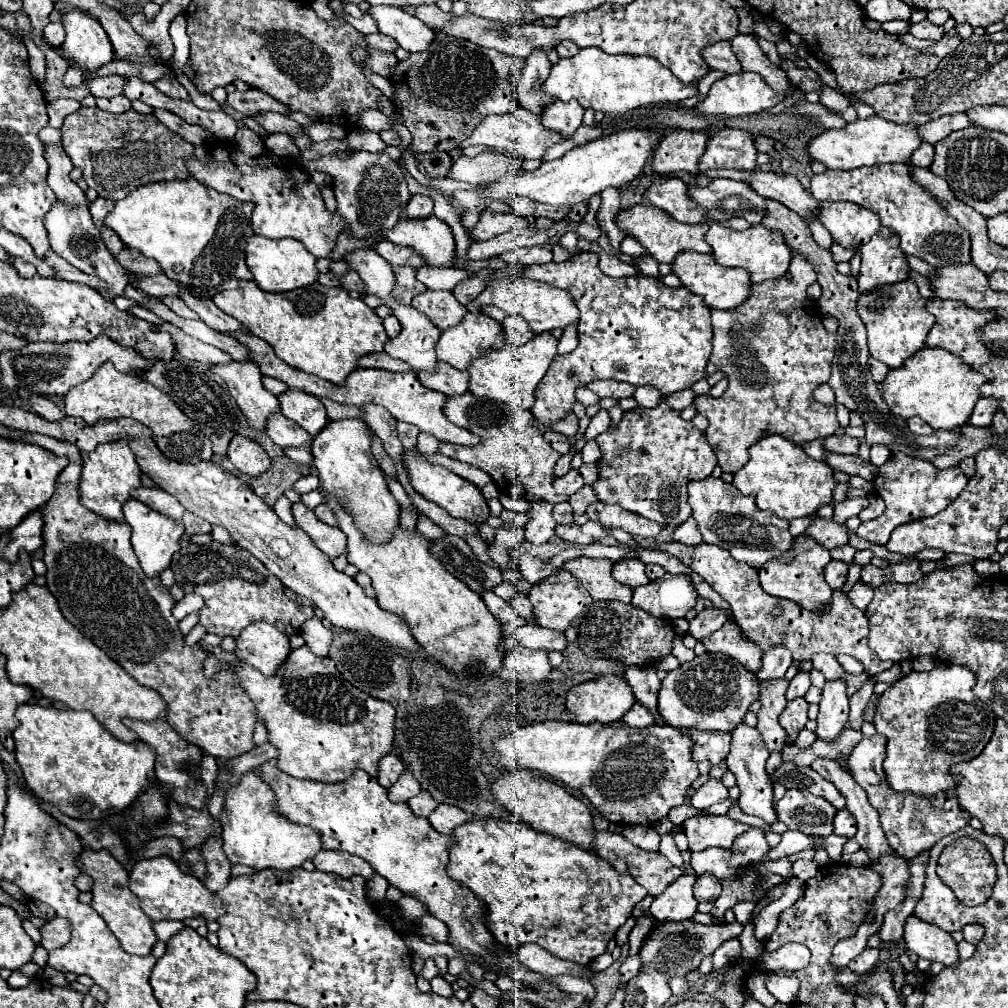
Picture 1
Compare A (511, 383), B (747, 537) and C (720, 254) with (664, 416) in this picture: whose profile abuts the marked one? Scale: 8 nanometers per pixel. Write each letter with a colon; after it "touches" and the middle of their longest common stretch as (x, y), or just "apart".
A: apart
B: touches (687, 492)
C: apart

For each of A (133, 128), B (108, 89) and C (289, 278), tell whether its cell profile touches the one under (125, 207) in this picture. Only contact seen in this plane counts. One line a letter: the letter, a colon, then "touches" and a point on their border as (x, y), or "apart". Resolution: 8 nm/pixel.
A: touches (152, 182)
B: apart
C: touches (245, 258)

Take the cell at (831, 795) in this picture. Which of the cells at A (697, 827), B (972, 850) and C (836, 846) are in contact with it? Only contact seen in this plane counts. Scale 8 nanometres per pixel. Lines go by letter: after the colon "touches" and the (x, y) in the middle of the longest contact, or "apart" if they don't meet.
A: apart
B: apart
C: apart

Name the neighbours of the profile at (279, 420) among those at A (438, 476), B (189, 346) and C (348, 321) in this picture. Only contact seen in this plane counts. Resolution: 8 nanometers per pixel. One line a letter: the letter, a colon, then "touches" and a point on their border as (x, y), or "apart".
A: apart
B: apart
C: apart

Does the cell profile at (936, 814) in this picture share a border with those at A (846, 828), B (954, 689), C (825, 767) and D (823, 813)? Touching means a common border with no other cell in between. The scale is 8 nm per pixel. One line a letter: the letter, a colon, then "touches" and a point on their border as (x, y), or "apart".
A: apart
B: touches (889, 783)
C: touches (873, 808)
D: apart

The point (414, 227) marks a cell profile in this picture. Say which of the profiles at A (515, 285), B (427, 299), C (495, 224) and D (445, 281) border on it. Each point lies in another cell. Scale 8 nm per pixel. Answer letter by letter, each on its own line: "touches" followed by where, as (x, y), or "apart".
A: apart
B: apart
C: apart
D: touches (439, 266)

